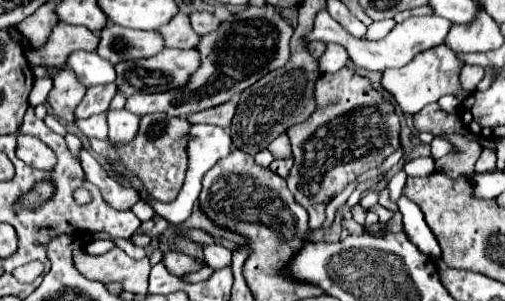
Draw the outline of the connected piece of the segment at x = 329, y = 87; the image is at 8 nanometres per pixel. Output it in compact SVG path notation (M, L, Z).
M341 68L339 72L319 76L315 84L315 102L315 112L307 120L291 126L285 132L291 142L294 157L287 186L293 192L295 200L309 212L311 230L321 228L321 224L325 222L325 206L333 196L337 196L347 184L355 182L367 170L381 166L383 160L399 148L399 116L395 112L395 104L383 98L383 94L371 86L369 78L359 76L351 68Z

